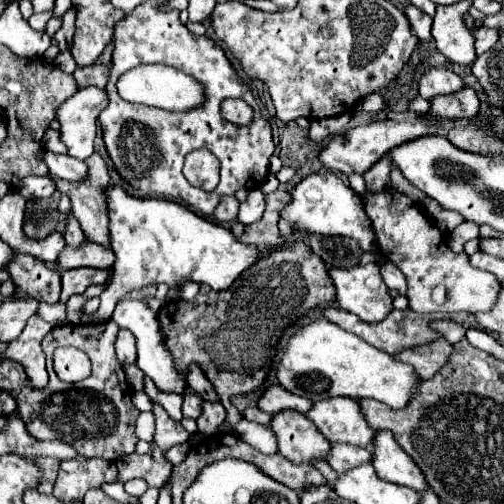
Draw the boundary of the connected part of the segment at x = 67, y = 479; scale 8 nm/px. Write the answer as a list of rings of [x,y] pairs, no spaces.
[[[74,457],[60,463],[60,473],[54,485],[54,497],[72,503],[74,499],[82,499],[84,493],[92,487],[100,487],[102,483],[116,481],[116,463],[106,461],[102,457]]]

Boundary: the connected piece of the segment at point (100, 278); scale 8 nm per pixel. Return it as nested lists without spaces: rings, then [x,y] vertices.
[[[80,267],[80,269],[68,269],[62,273],[62,301],[68,301],[70,295],[80,295],[86,291],[90,283],[104,283],[108,279],[106,269],[92,269],[92,267]]]

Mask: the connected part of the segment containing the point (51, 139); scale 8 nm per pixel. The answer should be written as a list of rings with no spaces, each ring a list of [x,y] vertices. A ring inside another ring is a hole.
[[[48,129],[48,133],[44,135],[44,145],[46,145],[46,149],[48,151],[52,151],[52,153],[66,153],[66,147],[64,147],[64,143],[60,141],[60,133],[56,131],[56,129]]]

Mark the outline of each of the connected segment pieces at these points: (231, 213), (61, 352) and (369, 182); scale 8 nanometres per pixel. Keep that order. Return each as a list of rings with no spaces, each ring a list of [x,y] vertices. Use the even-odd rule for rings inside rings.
[[[224,195],[220,197],[220,203],[214,211],[214,217],[220,221],[220,223],[232,223],[236,221],[236,215],[238,215],[238,199],[234,195]]]
[[[58,347],[54,351],[54,371],[66,383],[82,381],[90,375],[90,359],[76,347]]]
[[[386,155],[386,157],[380,159],[372,169],[368,169],[368,171],[364,173],[366,191],[372,191],[372,193],[386,191],[388,185],[390,185],[390,167],[392,167],[392,161],[390,161],[390,157]]]

